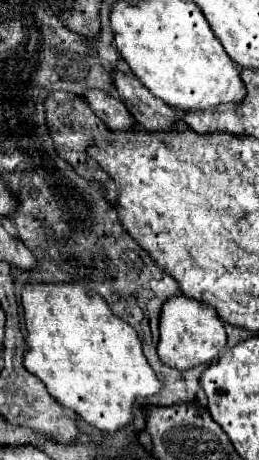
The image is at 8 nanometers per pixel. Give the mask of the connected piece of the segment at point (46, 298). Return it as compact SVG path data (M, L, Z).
M25 283L21 289L21 303L25 311L25 355L23 363L29 373L39 377L47 391L65 407L79 413L89 425L101 431L117 431L133 419L133 407L139 399L155 395L161 381L149 367L141 341L133 327L117 319L101 295L91 293L81 283Z

